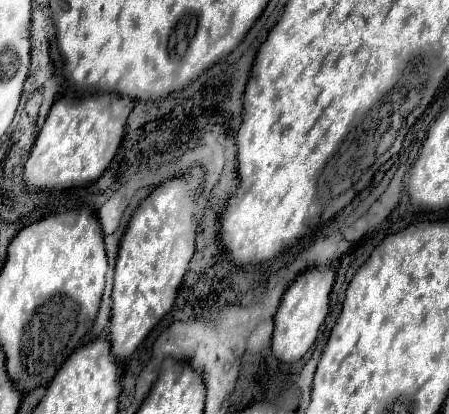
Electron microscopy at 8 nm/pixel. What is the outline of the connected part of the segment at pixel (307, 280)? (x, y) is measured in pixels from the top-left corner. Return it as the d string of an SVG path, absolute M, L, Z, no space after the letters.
M310 269L296 277L296 281L288 287L288 291L282 297L282 303L278 307L278 313L274 315L274 335L272 335L272 353L276 359L284 363L300 361L312 343L318 337L320 325L326 319L328 313L328 301L330 291L334 285L336 271L334 269Z

